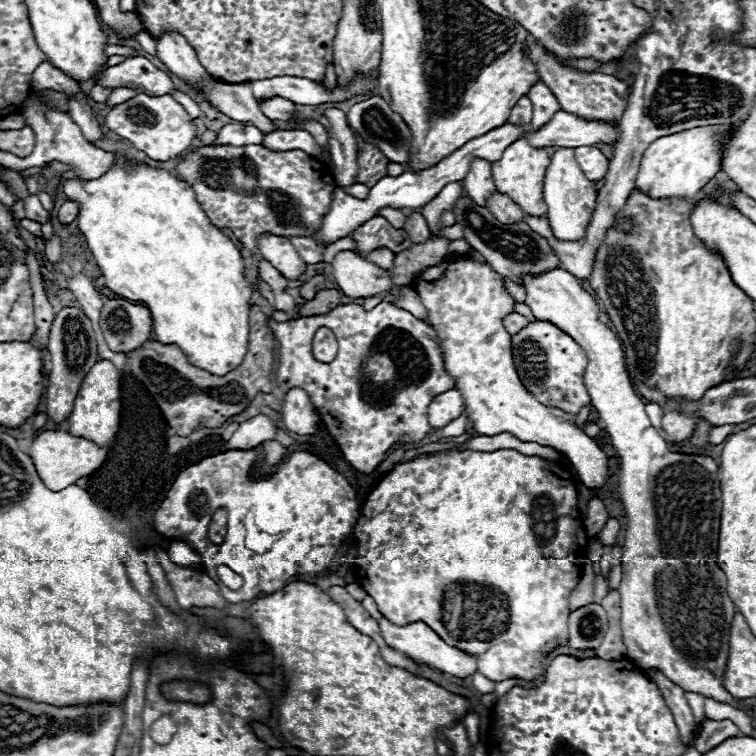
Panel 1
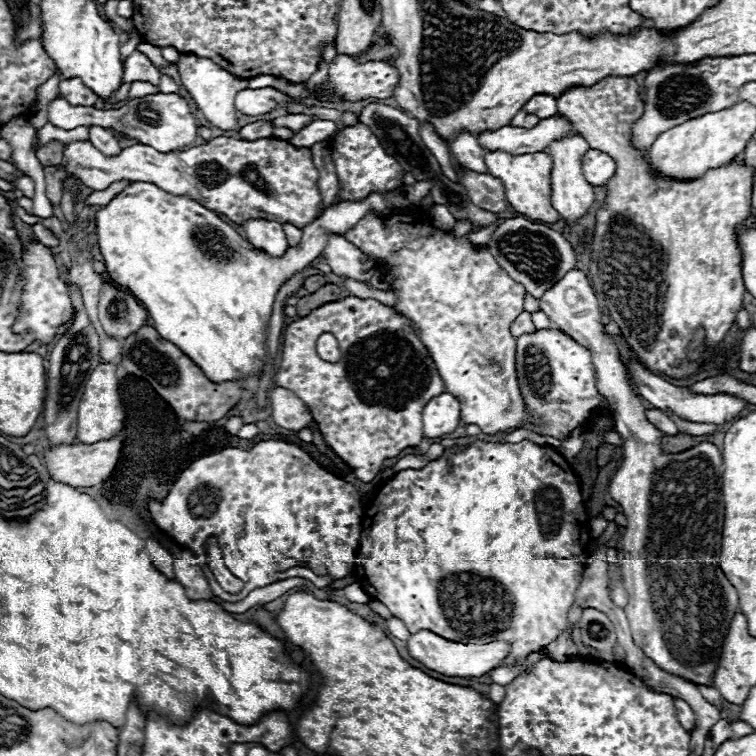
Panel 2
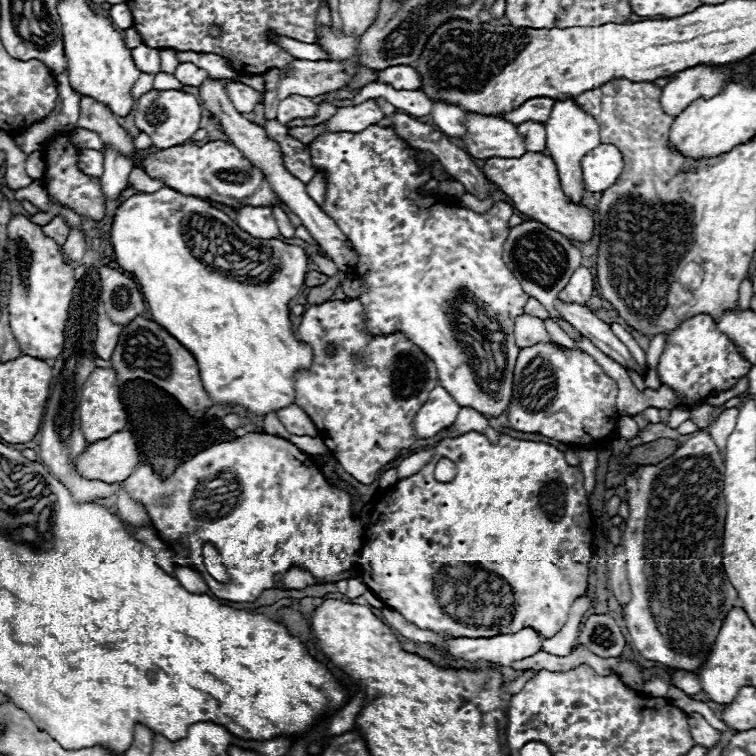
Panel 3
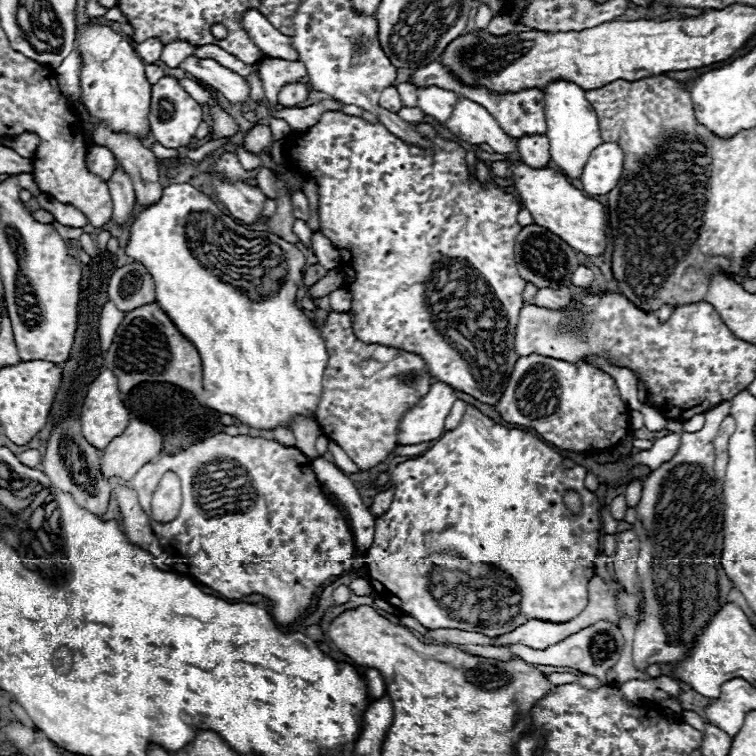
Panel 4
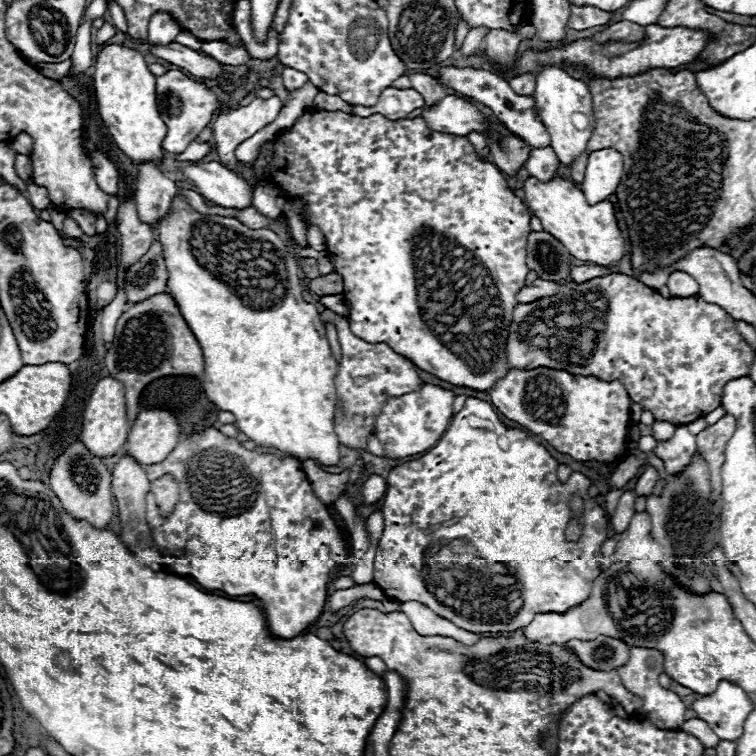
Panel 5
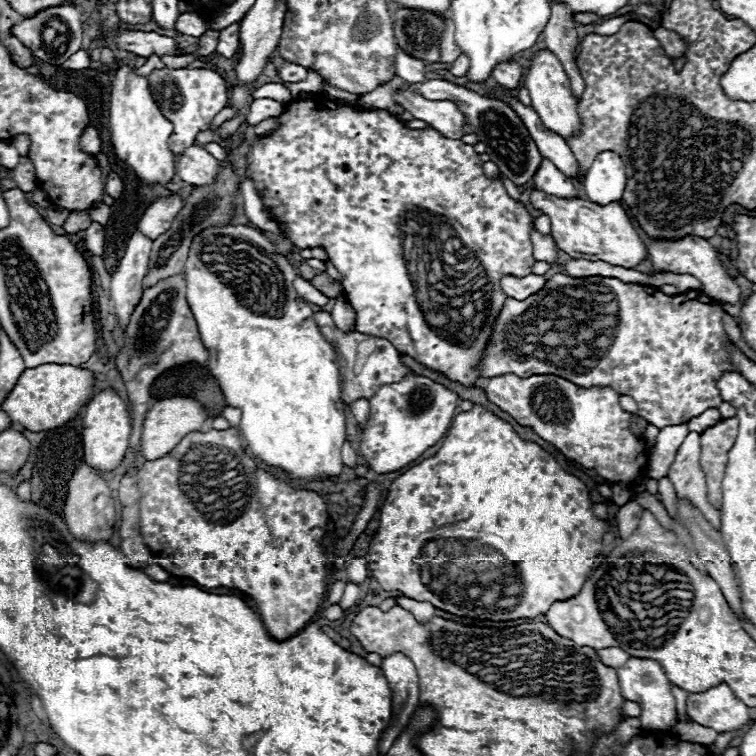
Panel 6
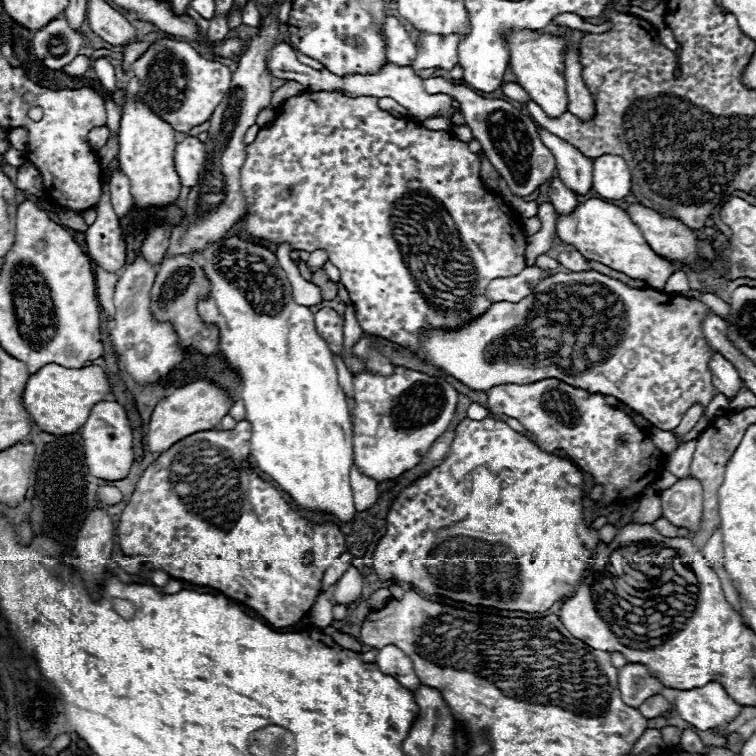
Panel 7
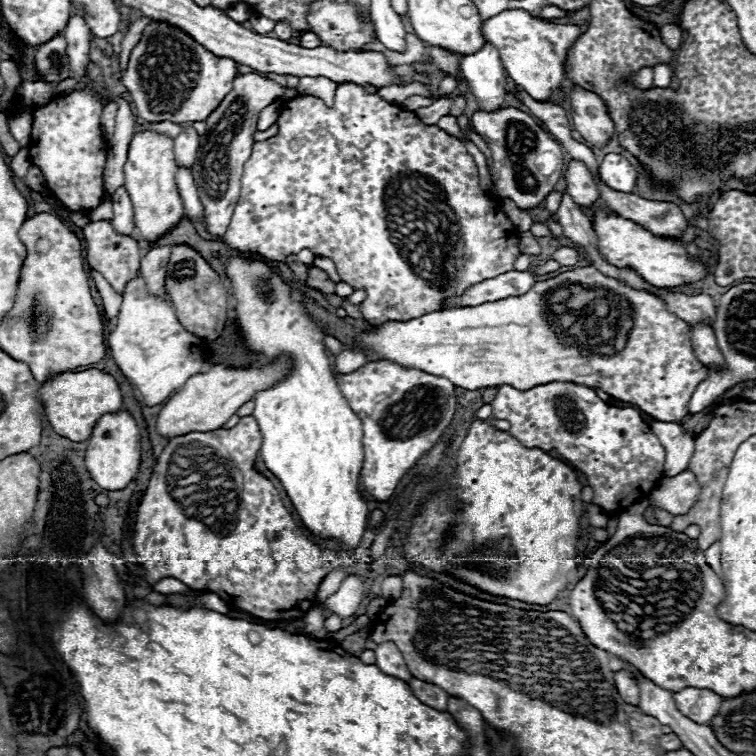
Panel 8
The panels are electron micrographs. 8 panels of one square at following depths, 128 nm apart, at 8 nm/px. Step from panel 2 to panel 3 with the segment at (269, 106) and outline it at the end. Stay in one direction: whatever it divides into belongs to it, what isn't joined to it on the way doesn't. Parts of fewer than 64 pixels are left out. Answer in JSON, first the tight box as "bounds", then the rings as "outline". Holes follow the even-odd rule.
{"bounds":[226,82,264,114],"outline":[[[232,82],[232,84],[228,84],[226,88],[228,88],[228,96],[230,96],[234,108],[236,108],[238,112],[242,112],[242,114],[244,114],[244,112],[252,112],[254,106],[264,100],[264,96],[262,96],[260,92],[256,92],[254,88],[250,88],[250,86],[246,86],[246,84],[234,84],[234,82]]]}

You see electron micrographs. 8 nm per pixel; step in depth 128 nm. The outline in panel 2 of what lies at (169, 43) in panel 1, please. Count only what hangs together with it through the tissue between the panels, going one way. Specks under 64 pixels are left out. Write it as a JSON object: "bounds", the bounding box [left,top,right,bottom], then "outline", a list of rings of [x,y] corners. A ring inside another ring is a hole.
{"bounds":[174,54,248,130],"outline":[[[180,54],[180,60],[174,62],[182,86],[188,90],[188,94],[192,96],[192,100],[196,102],[196,106],[200,108],[200,112],[204,114],[204,118],[222,128],[222,130],[236,130],[236,108],[234,108],[234,96],[236,92],[240,92],[242,88],[248,88],[248,80],[240,80],[228,72],[224,72],[218,64],[214,64],[208,58],[200,58],[196,54]]]}

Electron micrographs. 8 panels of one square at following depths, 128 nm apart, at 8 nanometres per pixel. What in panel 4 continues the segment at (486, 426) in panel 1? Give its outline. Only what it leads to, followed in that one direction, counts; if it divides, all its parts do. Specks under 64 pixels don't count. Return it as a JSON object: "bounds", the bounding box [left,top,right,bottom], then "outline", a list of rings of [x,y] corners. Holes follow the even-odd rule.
{"bounds":[288,112,526,406],"outline":[[[326,112],[318,124],[314,124],[312,128],[308,128],[306,132],[298,134],[294,140],[288,142],[288,162],[290,162],[290,166],[300,168],[306,176],[314,178],[318,184],[320,230],[338,248],[340,258],[344,262],[340,266],[346,276],[348,292],[352,294],[354,334],[366,344],[386,344],[386,346],[394,346],[394,348],[402,348],[402,350],[420,354],[428,362],[430,374],[436,380],[452,386],[458,392],[470,394],[472,398],[480,400],[482,404],[496,406],[500,402],[500,396],[504,394],[512,368],[518,360],[516,350],[514,350],[514,330],[516,330],[518,314],[524,306],[522,292],[526,286],[526,282],[518,276],[516,264],[514,264],[514,240],[516,240],[518,232],[522,230],[522,226],[516,222],[516,216],[520,212],[520,202],[516,200],[516,196],[502,192],[494,182],[490,182],[488,188],[482,190],[476,180],[470,180],[466,160],[464,160],[466,150],[462,150],[456,142],[440,138],[436,134],[436,130],[432,128],[432,124],[416,124],[416,126],[418,126],[420,134],[426,134],[434,140],[434,144],[436,144],[434,148],[422,150],[418,146],[404,144],[398,136],[388,132],[380,122],[370,124],[364,118],[346,116],[342,112]]]}

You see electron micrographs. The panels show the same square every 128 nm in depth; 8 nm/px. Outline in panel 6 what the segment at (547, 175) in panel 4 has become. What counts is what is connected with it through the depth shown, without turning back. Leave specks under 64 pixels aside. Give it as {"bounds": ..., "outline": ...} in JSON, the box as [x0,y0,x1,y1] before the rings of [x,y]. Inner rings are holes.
{"bounds":[530,190,646,268],"outline":[[[532,190],[530,194],[530,204],[532,208],[540,210],[550,218],[550,234],[556,240],[558,248],[572,258],[582,258],[582,260],[602,260],[612,266],[624,266],[632,268],[640,264],[646,258],[646,248],[632,228],[624,208],[618,202],[600,206],[584,198],[558,198],[558,196],[548,196],[546,192]]]}

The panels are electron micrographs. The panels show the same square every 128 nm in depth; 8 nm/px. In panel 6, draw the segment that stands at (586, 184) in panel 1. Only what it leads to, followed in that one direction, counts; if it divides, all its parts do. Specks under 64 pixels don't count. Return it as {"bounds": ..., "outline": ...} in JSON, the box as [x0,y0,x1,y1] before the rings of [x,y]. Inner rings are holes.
{"bounds":[524,50,580,142],"outline":[[[540,50],[536,58],[532,60],[532,66],[524,78],[524,84],[532,98],[532,108],[538,112],[542,124],[562,136],[566,142],[576,136],[580,128],[580,116],[578,116],[578,98],[570,90],[570,80],[560,64],[560,60],[550,50]]]}

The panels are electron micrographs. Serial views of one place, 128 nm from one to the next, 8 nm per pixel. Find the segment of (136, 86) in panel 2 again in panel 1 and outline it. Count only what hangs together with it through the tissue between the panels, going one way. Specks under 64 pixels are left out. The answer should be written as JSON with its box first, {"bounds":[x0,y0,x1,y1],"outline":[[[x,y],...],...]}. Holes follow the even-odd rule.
{"bounds":[104,88,136,108],"outline":[[[116,88],[116,90],[108,96],[108,100],[106,100],[104,104],[110,106],[110,108],[114,108],[116,104],[122,104],[124,100],[130,100],[132,96],[136,96],[134,90],[128,90],[128,88]]]}

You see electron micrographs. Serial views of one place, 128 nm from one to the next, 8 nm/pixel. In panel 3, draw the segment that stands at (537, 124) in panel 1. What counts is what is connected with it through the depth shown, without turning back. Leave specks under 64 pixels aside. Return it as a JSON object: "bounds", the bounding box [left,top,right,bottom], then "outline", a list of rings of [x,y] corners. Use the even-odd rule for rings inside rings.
{"bounds":[502,98,554,124],"outline":[[[530,98],[520,108],[504,114],[502,118],[512,122],[512,124],[520,124],[520,122],[526,122],[526,120],[546,122],[550,112],[552,112],[552,106],[554,106],[552,98]]]}

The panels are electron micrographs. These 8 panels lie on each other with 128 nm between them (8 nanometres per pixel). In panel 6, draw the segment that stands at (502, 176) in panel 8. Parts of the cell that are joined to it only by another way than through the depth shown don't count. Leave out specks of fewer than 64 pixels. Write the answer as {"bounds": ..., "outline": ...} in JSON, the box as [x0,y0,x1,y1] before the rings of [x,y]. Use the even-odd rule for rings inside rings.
{"bounds":[416,80,542,186],"outline":[[[428,80],[428,82],[420,84],[416,88],[416,92],[420,92],[426,100],[452,100],[452,102],[456,102],[458,108],[466,114],[472,130],[480,136],[480,142],[484,142],[486,152],[488,152],[490,160],[498,166],[500,174],[504,178],[512,180],[516,186],[522,186],[528,180],[532,180],[532,176],[538,170],[538,164],[542,160],[542,154],[538,152],[538,148],[536,148],[534,140],[530,138],[526,126],[512,112],[512,108],[508,108],[500,100],[480,96],[472,90],[466,90],[464,86],[458,86],[458,84],[452,84],[446,80]]]}

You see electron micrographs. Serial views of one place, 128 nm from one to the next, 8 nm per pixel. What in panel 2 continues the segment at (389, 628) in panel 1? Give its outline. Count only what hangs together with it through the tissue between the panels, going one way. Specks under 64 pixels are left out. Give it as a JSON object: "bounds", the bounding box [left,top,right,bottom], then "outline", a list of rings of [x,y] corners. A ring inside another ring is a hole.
{"bounds":[406,630,510,678],"outline":[[[420,630],[416,634],[412,634],[406,640],[406,650],[410,652],[410,656],[418,662],[422,662],[426,668],[446,674],[446,676],[460,676],[460,678],[468,678],[468,676],[482,676],[486,672],[490,672],[510,650],[510,646],[506,642],[490,642],[484,646],[476,646],[476,644],[460,644],[460,642],[452,642],[446,640],[442,636],[436,636],[434,632],[428,630]]]}

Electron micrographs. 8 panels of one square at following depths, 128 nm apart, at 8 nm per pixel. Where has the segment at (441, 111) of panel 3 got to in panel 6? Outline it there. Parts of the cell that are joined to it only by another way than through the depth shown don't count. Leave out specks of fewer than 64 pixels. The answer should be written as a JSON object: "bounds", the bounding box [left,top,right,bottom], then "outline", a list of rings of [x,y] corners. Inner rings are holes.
{"bounds":[396,48,426,84],"outline":[[[398,48],[398,56],[396,56],[396,74],[400,78],[404,78],[408,84],[424,84],[426,82],[424,64],[420,60],[408,56],[400,48]]]}

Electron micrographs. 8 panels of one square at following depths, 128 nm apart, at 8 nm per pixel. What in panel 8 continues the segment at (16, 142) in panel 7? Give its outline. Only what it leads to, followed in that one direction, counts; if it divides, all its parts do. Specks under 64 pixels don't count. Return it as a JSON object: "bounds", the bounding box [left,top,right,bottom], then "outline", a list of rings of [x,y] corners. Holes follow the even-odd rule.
{"bounds":[10,114,32,146],"outline":[[[22,114],[22,116],[10,116],[10,134],[14,136],[14,140],[22,146],[26,146],[30,142],[30,130],[32,130],[32,120],[30,114]]]}

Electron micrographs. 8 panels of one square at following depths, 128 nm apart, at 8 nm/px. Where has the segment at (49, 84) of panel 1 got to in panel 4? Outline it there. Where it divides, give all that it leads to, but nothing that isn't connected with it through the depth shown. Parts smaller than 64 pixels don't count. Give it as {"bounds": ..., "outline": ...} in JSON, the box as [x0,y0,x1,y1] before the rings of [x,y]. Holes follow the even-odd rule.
{"bounds":[92,120,164,206],"outline":[[[96,120],[96,122],[94,122],[92,138],[94,138],[96,144],[106,146],[106,148],[114,154],[116,162],[130,174],[132,184],[134,184],[136,200],[138,200],[142,206],[150,206],[150,204],[154,204],[154,202],[160,200],[164,186],[162,186],[162,182],[160,182],[160,170],[158,170],[156,156],[152,154],[152,150],[144,148],[144,146],[140,144],[140,140],[136,140],[136,138],[134,138],[132,134],[128,134],[128,132],[112,132],[112,130],[108,128],[108,124],[104,124],[102,120]]]}

